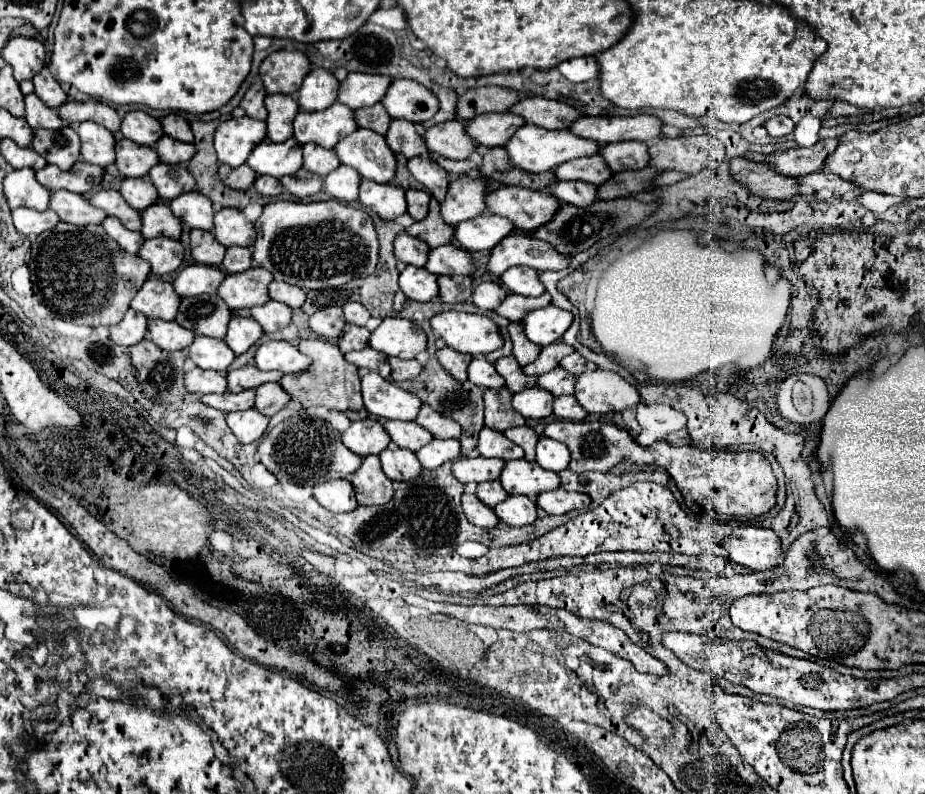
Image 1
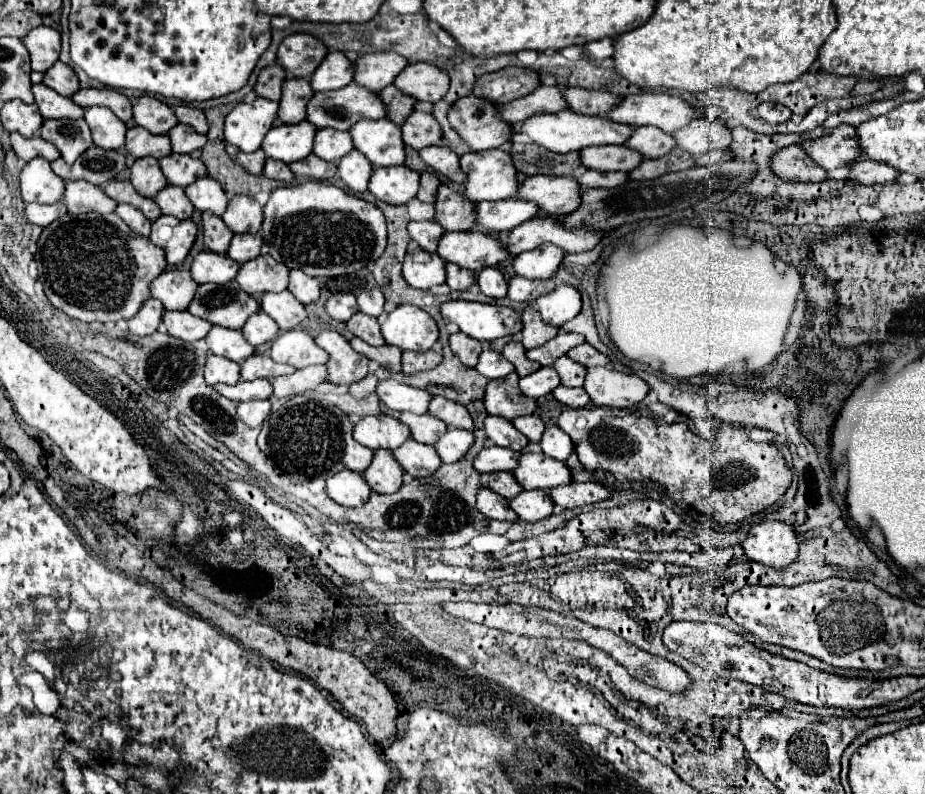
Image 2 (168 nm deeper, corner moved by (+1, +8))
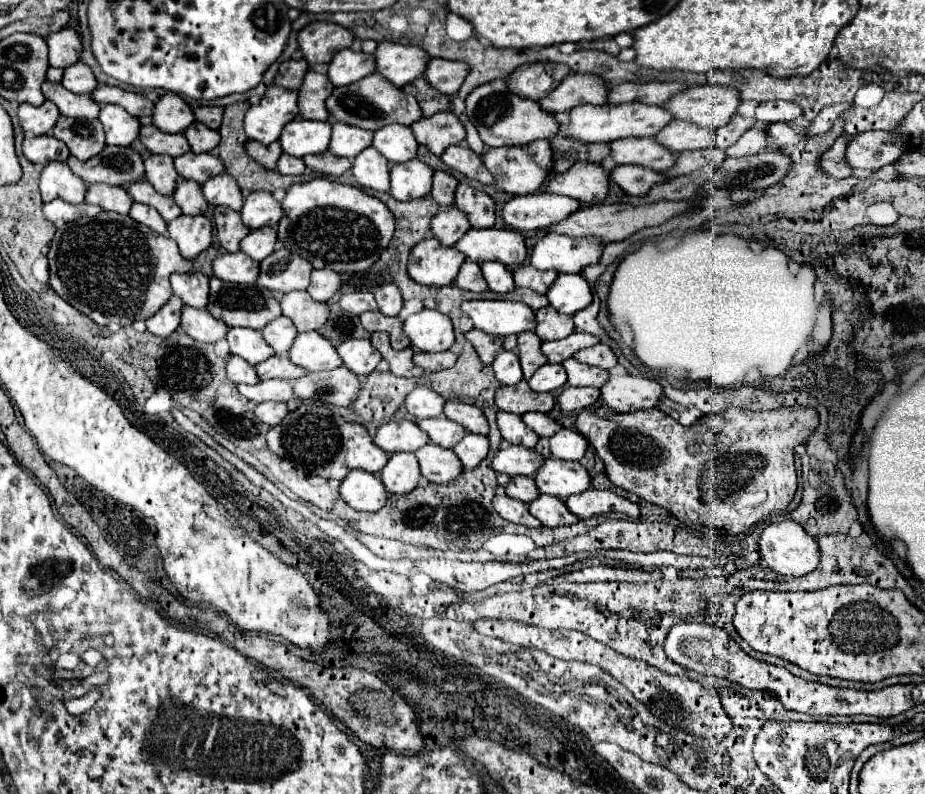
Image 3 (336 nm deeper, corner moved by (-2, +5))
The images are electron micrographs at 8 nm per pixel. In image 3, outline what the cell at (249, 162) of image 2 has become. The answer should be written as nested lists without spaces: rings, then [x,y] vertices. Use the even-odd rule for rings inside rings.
[[[247,141],[247,153],[259,161],[263,167],[267,169],[275,169],[277,167],[277,159],[281,157],[281,143],[275,141],[271,143],[269,147],[265,147],[263,143],[257,143],[257,141]]]

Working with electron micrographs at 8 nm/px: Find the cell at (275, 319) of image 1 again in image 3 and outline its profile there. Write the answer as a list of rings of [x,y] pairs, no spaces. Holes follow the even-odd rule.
[[[291,291],[281,299],[283,315],[289,317],[297,331],[317,331],[329,319],[329,305],[317,303],[307,291]]]

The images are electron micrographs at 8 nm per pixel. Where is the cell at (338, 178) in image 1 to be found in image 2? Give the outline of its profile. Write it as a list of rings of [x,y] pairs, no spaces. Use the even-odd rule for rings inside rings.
[[[358,150],[348,152],[338,162],[338,176],[346,184],[346,188],[354,194],[360,194],[366,190],[370,172],[372,172],[372,166],[368,164],[366,156],[362,156],[362,152],[358,152]]]

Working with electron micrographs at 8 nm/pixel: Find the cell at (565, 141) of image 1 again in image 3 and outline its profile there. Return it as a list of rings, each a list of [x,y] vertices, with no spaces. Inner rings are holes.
[[[621,103],[621,107],[605,105],[579,105],[569,111],[569,123],[563,125],[565,135],[575,137],[583,143],[611,143],[615,139],[625,137],[651,137],[657,135],[667,123],[673,121],[673,115],[665,111],[661,105],[645,105],[645,103]]]

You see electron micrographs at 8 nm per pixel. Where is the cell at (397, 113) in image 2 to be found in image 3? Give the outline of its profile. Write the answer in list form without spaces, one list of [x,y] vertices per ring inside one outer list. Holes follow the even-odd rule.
[[[415,79],[413,85],[409,83],[403,89],[409,91],[409,93],[413,91],[413,95],[419,101],[425,117],[429,117],[433,113],[439,113],[439,111],[451,107],[451,97],[445,95],[445,93],[441,93],[441,91],[437,91],[437,89],[433,89],[425,79]]]

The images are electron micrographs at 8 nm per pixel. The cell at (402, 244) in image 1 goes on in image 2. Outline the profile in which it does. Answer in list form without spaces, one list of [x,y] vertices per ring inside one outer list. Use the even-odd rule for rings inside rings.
[[[430,220],[430,222],[410,222],[408,224],[410,240],[414,240],[426,252],[436,252],[436,246],[438,246],[438,240],[442,238],[442,234],[444,234],[444,230],[434,220]]]

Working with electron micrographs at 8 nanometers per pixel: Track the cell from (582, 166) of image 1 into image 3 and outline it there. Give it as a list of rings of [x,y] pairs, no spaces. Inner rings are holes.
[[[655,137],[645,139],[621,139],[611,143],[611,157],[617,165],[643,165],[655,171],[667,171],[673,167],[675,153],[669,151],[665,145],[657,143]]]

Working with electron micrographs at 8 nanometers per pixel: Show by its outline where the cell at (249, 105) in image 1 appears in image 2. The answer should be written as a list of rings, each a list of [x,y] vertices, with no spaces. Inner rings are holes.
[[[274,64],[274,66],[268,66],[260,72],[258,76],[258,82],[254,86],[254,92],[258,98],[266,98],[266,100],[274,100],[278,102],[280,100],[280,86],[282,82],[286,80],[286,72]]]

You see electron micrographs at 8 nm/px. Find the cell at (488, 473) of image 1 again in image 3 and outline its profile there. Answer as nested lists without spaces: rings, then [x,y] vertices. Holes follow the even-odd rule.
[[[511,445],[495,455],[493,469],[497,473],[509,473],[509,475],[535,475],[537,467],[541,467],[543,461],[545,457],[539,455],[535,449]]]

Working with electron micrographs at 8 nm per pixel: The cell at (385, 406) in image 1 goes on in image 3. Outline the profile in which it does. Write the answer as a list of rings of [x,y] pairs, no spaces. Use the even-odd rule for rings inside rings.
[[[417,387],[413,389],[407,399],[405,399],[405,409],[415,415],[417,419],[427,419],[427,417],[441,417],[443,415],[443,405],[445,399],[437,395],[429,387]]]

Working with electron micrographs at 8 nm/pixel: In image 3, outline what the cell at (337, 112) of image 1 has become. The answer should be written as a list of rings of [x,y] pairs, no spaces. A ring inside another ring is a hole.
[[[371,73],[369,77],[345,85],[345,87],[335,87],[335,91],[327,97],[327,109],[331,113],[333,121],[343,121],[349,125],[357,125],[363,129],[381,129],[385,125],[391,123],[401,123],[401,125],[413,125],[415,121],[419,121],[421,115],[421,107],[417,103],[417,99],[413,99],[413,95],[405,95],[405,91],[401,91],[399,87],[391,85],[385,77]]]

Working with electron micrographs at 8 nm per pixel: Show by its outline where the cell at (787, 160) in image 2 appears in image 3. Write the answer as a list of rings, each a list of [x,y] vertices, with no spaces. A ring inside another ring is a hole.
[[[841,135],[833,147],[829,151],[825,151],[821,155],[821,167],[825,173],[829,173],[835,179],[845,179],[853,175],[853,169],[849,167],[849,163],[845,163],[845,147],[849,143],[847,135]]]

